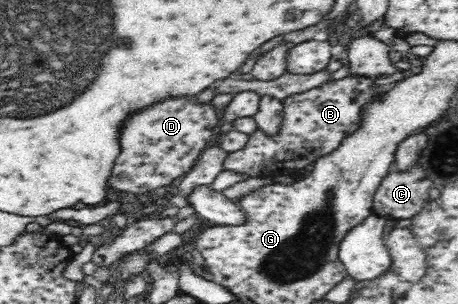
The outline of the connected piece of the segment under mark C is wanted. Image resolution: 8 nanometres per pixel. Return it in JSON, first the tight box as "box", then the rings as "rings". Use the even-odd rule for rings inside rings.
{"box":[373,165,432,221],"rings":[[[416,165],[408,171],[391,169],[374,197],[373,214],[397,221],[413,218],[430,203],[432,185]]]}

